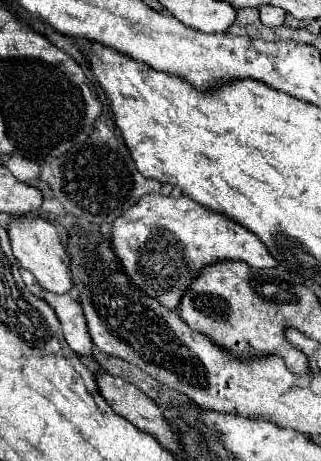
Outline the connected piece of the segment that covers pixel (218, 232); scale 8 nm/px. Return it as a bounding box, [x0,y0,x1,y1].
[111,195,277,311]

